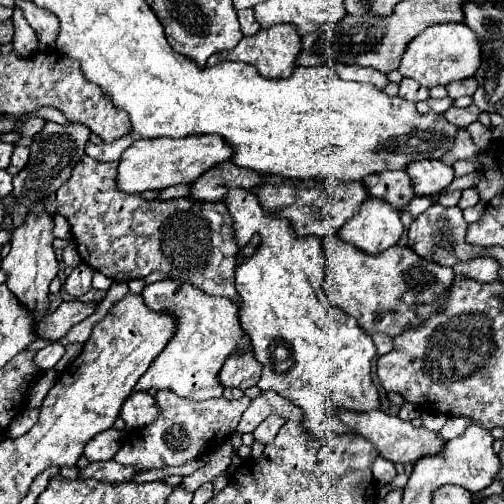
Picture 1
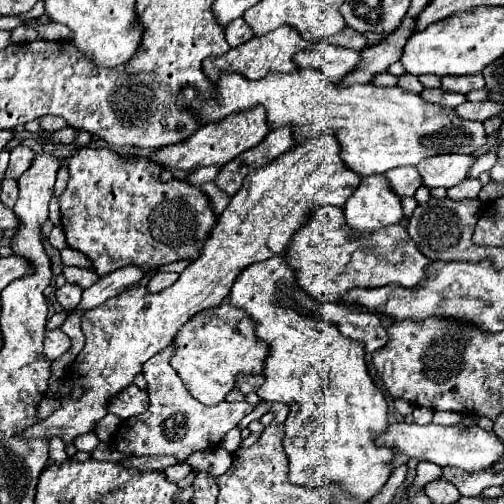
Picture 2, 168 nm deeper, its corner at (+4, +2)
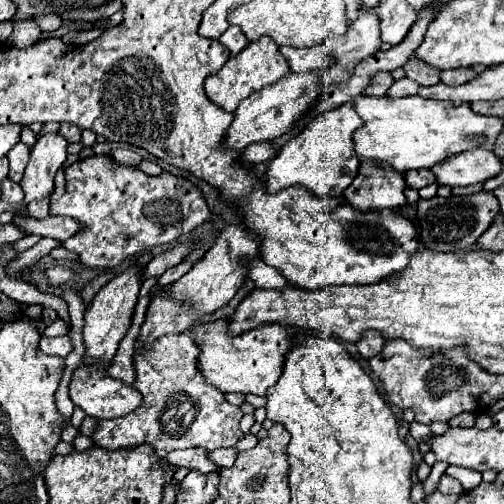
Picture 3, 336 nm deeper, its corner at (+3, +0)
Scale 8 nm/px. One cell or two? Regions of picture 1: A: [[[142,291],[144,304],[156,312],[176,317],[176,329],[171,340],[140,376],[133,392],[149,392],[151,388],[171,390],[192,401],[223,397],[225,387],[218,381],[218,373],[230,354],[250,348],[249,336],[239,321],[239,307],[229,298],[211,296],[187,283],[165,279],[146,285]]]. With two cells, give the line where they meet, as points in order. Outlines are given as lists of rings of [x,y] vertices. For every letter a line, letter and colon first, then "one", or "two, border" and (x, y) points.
A: one

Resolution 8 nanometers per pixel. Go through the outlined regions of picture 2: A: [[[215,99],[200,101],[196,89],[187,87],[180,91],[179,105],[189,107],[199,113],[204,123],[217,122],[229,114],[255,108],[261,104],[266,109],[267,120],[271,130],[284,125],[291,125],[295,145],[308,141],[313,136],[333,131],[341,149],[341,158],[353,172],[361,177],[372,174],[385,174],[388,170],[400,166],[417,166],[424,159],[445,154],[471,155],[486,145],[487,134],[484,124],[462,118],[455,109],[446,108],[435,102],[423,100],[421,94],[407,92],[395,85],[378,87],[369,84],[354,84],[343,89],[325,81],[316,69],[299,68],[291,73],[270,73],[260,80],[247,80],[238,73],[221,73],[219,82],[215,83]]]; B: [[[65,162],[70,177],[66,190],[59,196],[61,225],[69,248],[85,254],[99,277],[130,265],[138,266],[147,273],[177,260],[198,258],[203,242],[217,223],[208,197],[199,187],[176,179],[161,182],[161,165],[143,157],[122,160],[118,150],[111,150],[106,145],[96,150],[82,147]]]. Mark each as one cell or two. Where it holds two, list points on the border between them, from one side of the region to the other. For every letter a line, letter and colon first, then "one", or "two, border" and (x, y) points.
A: one
B: one

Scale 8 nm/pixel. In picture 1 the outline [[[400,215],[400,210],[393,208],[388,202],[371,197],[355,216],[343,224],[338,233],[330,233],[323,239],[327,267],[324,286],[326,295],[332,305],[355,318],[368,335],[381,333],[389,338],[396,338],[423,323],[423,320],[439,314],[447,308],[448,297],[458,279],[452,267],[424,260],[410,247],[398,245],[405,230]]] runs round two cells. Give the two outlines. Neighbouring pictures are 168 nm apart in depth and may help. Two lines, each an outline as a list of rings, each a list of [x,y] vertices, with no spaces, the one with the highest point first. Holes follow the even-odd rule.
[[[371,197],[337,234],[365,255],[380,255],[398,245],[405,230],[400,215],[400,210],[388,202]]]
[[[330,233],[323,239],[323,248],[327,267],[324,288],[328,299],[332,305],[355,318],[358,325],[368,335],[381,333],[389,338],[396,338],[408,329],[420,325],[423,320],[429,320],[432,316],[439,314],[447,308],[448,297],[451,296],[451,290],[458,279],[452,267],[424,260],[417,256],[410,247],[397,245],[388,248],[388,251],[380,255],[365,255],[365,252],[357,251],[352,245],[343,242],[337,233]]]

